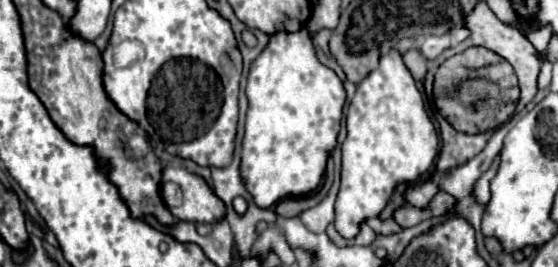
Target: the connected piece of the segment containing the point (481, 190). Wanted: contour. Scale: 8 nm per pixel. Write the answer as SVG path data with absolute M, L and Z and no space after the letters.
M498 158L494 160L492 168L486 174L482 174L480 180L476 182L476 188L474 190L476 190L476 200L480 204L488 204L488 200L490 200L490 180L496 176L496 168L498 168Z

